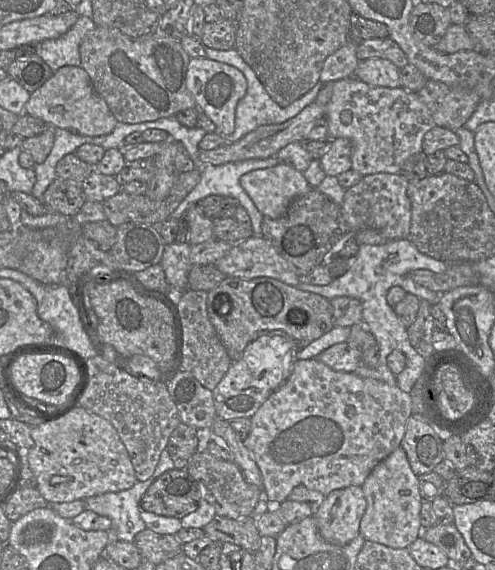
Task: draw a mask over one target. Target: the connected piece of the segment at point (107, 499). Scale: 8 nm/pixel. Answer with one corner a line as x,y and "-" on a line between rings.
165,448
153,475
146,481
137,481
131,488
119,492
106,492
84,500
84,510
91,510
112,521
116,538
133,542
135,535
146,525
140,517
140,501
149,486
164,472
174,468
174,463

